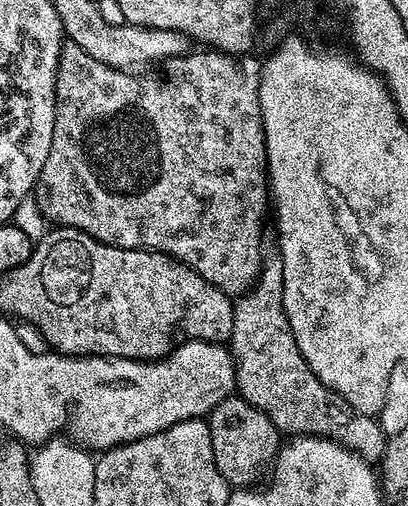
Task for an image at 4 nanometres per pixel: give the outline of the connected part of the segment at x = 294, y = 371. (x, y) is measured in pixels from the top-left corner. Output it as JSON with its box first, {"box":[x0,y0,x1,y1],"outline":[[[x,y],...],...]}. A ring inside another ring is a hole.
{"box":[228,256,388,463],"outline":[[[268,256],[261,262],[260,275],[253,283],[253,288],[239,296],[234,307],[234,324],[228,347],[236,367],[236,388],[239,396],[266,413],[281,434],[295,437],[297,435],[322,435],[332,439],[346,448],[359,453],[371,463],[383,458],[388,437],[381,429],[379,420],[373,416],[360,414],[350,406],[340,394],[334,393],[328,386],[318,380],[310,369],[309,363],[302,357],[294,339],[290,323],[286,318],[284,307],[285,263],[283,259]]]}

